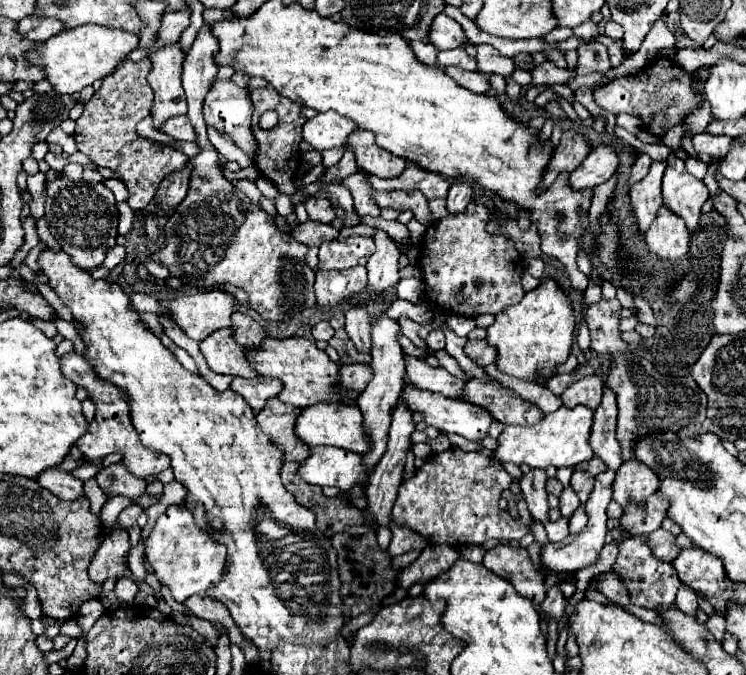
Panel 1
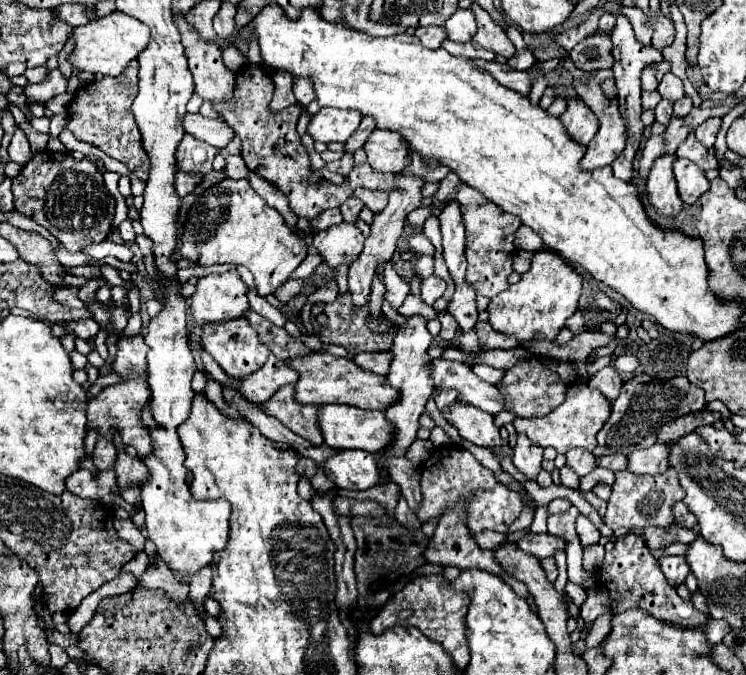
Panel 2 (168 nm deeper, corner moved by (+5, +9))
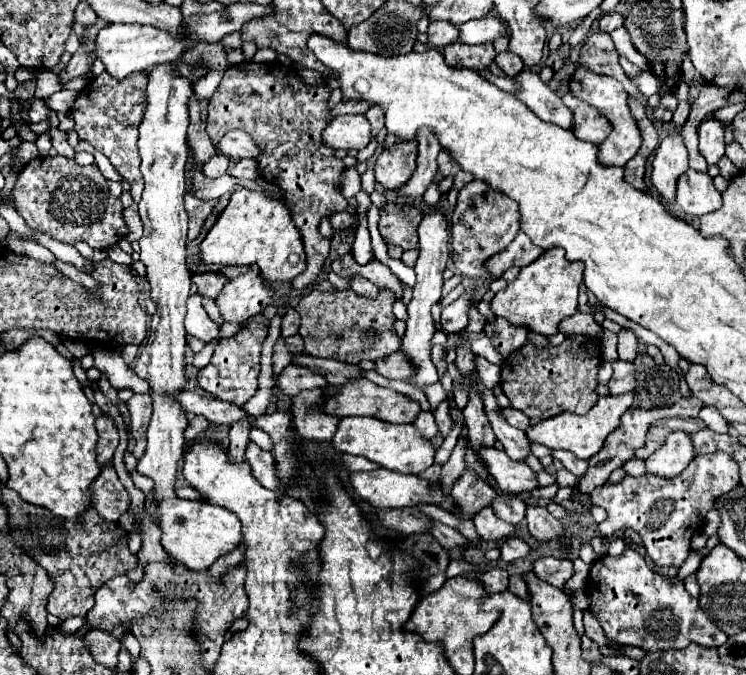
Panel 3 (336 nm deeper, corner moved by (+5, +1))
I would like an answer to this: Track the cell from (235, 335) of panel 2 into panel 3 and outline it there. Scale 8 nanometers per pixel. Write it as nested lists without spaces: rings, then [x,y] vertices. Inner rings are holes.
[[[254,318],[254,320],[256,320],[256,330],[254,330],[254,324],[246,324],[238,334],[219,339],[210,364],[198,372],[198,386],[202,390],[236,406],[244,406],[258,390],[260,352],[262,352],[262,342],[268,336],[268,326],[260,318]]]

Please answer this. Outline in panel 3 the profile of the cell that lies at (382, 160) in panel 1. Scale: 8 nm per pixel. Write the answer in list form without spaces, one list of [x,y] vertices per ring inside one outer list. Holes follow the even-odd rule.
[[[398,142],[386,148],[374,166],[376,180],[388,190],[402,188],[416,170],[416,156],[418,156],[416,142]]]

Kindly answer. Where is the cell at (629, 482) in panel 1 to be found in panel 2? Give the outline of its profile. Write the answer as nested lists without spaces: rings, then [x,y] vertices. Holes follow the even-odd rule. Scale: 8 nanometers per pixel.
[[[654,444],[646,450],[634,450],[628,454],[628,472],[632,474],[662,474],[668,470],[668,448]]]

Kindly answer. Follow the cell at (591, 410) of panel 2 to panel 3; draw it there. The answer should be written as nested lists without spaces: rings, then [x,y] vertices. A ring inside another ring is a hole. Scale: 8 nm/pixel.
[[[634,392],[622,394],[622,396],[602,396],[602,398],[598,398],[596,406],[590,408],[584,416],[564,412],[564,414],[558,414],[556,418],[548,418],[548,420],[538,422],[536,426],[532,426],[528,430],[528,438],[532,442],[538,442],[538,444],[548,446],[550,450],[570,450],[578,458],[588,460],[588,458],[592,458],[602,448],[606,436],[620,426],[620,416],[632,404],[634,404]]]

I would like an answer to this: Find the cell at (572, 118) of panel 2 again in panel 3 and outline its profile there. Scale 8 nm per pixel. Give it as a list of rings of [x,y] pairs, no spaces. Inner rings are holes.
[[[566,94],[564,98],[564,104],[574,112],[574,128],[572,132],[580,138],[580,140],[586,140],[586,142],[592,142],[592,144],[602,144],[606,140],[606,136],[610,134],[612,126],[608,122],[606,116],[602,116],[594,106],[578,100],[574,94]]]

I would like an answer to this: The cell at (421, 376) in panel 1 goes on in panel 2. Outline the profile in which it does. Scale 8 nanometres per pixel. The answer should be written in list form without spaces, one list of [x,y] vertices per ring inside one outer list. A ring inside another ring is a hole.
[[[436,358],[430,362],[430,368],[436,388],[456,390],[458,400],[474,404],[490,414],[498,414],[504,410],[502,394],[496,390],[496,386],[480,380],[466,364]]]

